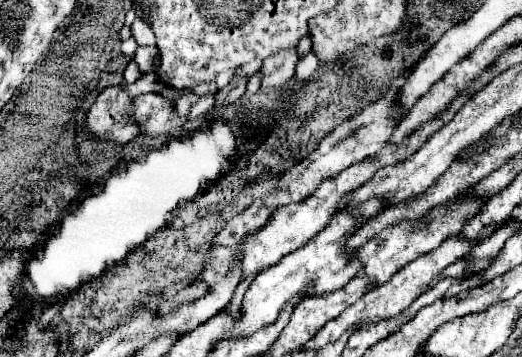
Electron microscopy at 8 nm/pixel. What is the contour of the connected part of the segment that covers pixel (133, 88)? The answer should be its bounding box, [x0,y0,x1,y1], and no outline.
[121,73,165,97]

